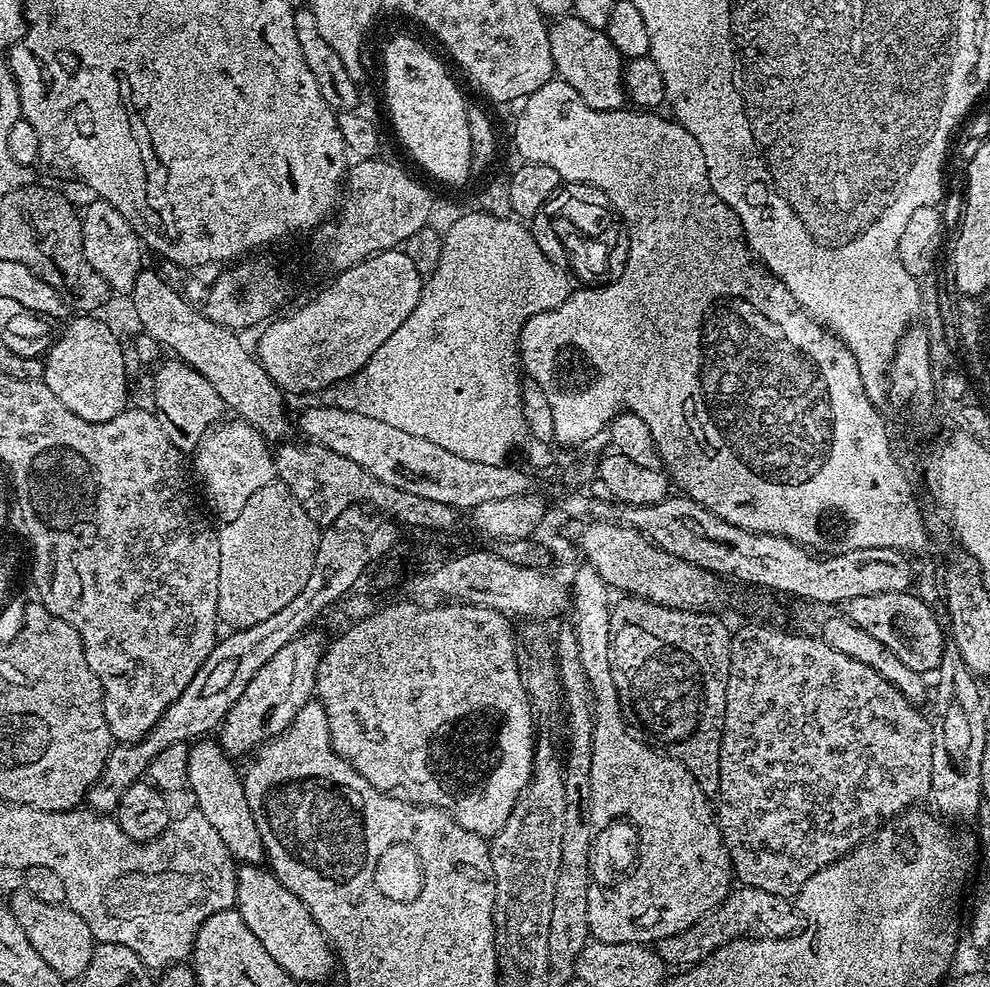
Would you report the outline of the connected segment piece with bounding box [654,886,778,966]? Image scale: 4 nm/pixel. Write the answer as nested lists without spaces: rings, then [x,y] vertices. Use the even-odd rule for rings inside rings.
[[[737,887],[729,892],[728,897],[712,912],[708,912],[694,926],[690,926],[682,934],[674,934],[670,938],[659,941],[655,945],[655,951],[668,966],[691,966],[700,964],[708,956],[714,954],[722,946],[726,946],[732,940],[741,939],[759,920],[772,916],[776,912],[777,897],[759,892],[757,888]]]

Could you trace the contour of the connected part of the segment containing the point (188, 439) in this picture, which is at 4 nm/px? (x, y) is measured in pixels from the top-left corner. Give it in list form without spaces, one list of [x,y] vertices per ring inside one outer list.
[[[169,358],[164,365],[156,372],[156,377],[152,380],[152,396],[156,399],[154,405],[155,411],[162,417],[166,427],[166,438],[170,438],[170,442],[174,442],[174,446],[182,454],[192,454],[204,440],[205,436],[213,430],[214,425],[221,419],[220,415],[226,412],[225,404],[218,396],[214,386],[210,384],[196,369],[192,369],[190,365],[185,364],[177,358]]]

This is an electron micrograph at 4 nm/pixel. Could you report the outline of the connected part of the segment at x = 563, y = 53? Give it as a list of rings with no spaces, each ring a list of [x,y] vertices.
[[[569,14],[553,19],[548,24],[548,38],[550,40],[550,54],[554,58],[554,66],[556,67],[555,75],[570,86],[574,86],[574,90],[578,90],[578,98],[582,98],[582,102],[586,102],[586,106],[607,112],[625,107],[624,66],[626,60],[612,45],[605,29],[586,26],[586,22],[579,20],[575,14]]]

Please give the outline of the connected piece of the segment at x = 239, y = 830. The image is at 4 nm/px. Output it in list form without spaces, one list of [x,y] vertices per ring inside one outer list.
[[[204,738],[193,743],[188,750],[188,786],[196,799],[195,807],[204,815],[206,822],[214,826],[218,838],[226,842],[226,850],[230,850],[233,860],[241,865],[265,863],[262,834],[258,834],[258,826],[252,817],[250,802],[246,802],[246,790],[241,773],[236,772],[233,757],[229,756],[219,743],[212,738]]]

